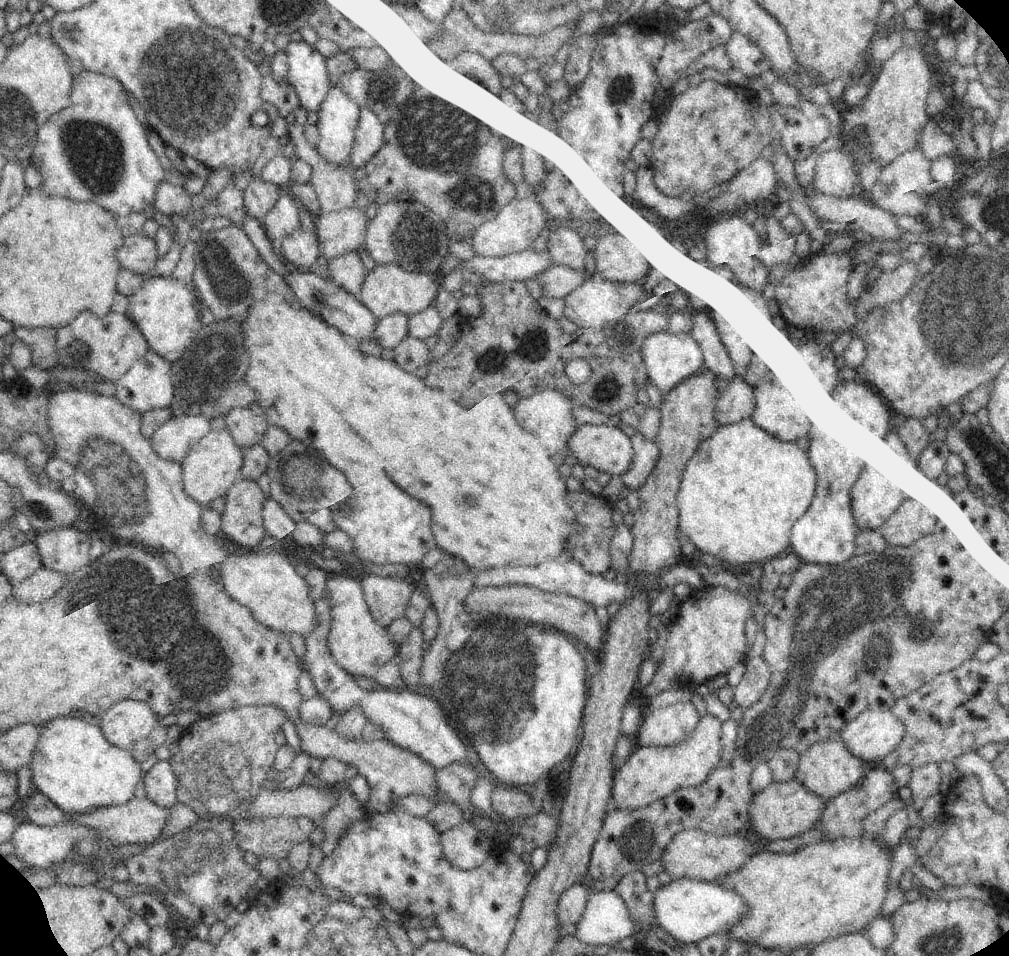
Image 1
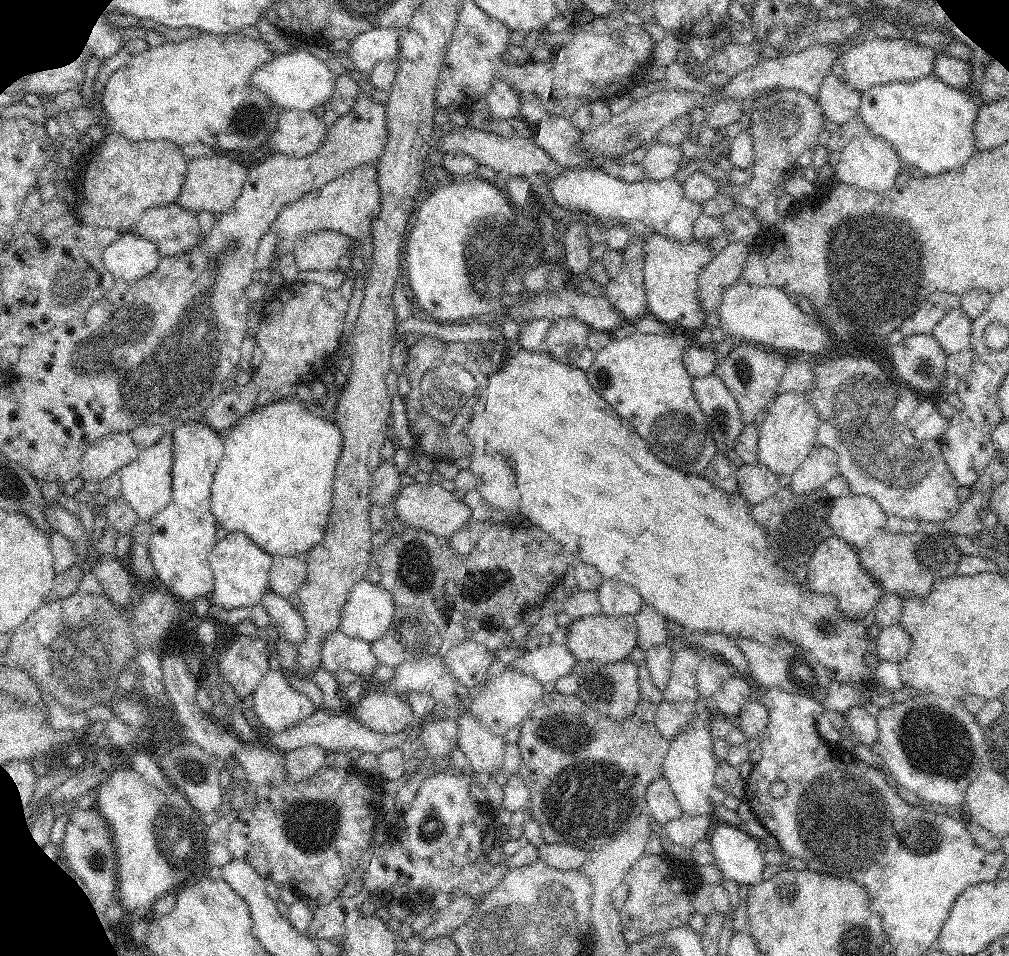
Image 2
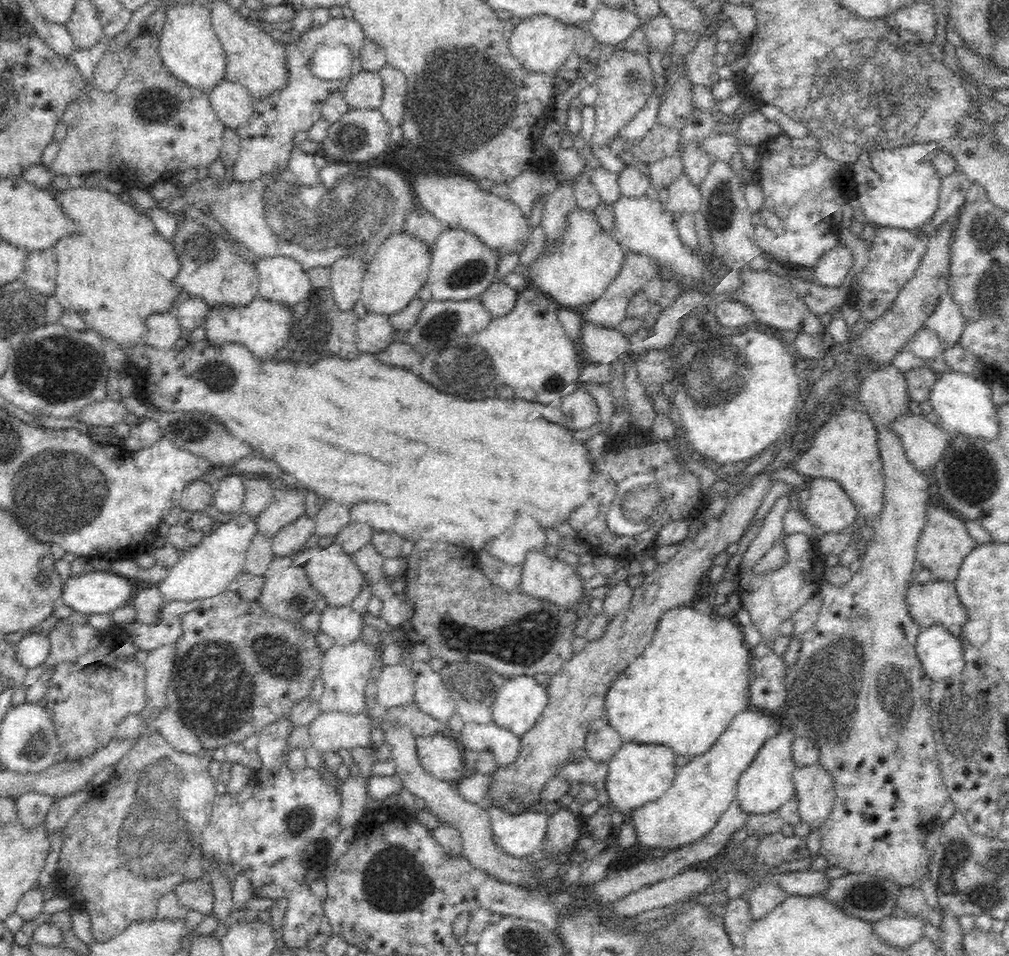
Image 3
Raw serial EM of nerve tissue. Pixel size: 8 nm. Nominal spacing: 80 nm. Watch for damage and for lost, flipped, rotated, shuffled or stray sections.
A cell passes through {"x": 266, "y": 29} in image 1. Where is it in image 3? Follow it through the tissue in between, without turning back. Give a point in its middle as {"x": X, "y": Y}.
{"x": 8, "y": 579}

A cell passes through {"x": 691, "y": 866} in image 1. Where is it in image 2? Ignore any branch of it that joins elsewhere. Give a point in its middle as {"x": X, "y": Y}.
{"x": 298, "y": 133}

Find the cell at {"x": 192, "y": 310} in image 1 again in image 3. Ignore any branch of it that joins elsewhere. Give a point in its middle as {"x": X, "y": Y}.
{"x": 263, "y": 326}

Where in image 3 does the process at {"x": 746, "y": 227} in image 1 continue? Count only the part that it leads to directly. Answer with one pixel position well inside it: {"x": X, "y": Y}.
{"x": 519, "y": 834}

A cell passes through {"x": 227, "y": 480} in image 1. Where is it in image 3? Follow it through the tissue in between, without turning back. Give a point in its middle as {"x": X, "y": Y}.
{"x": 401, "y": 267}

